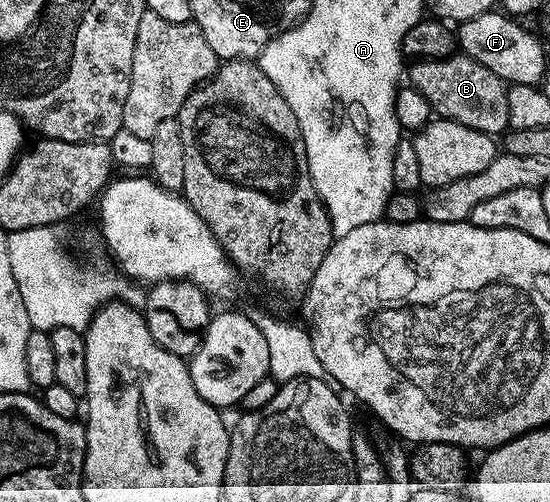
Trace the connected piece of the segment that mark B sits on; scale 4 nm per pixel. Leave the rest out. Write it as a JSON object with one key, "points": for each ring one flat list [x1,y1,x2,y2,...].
{"points":[[452,55,443,60,416,60,412,65,415,66,411,69,409,85,428,100,440,118,492,135,502,134,508,128,508,86,493,75,489,67,481,67,481,63,466,55]]}

